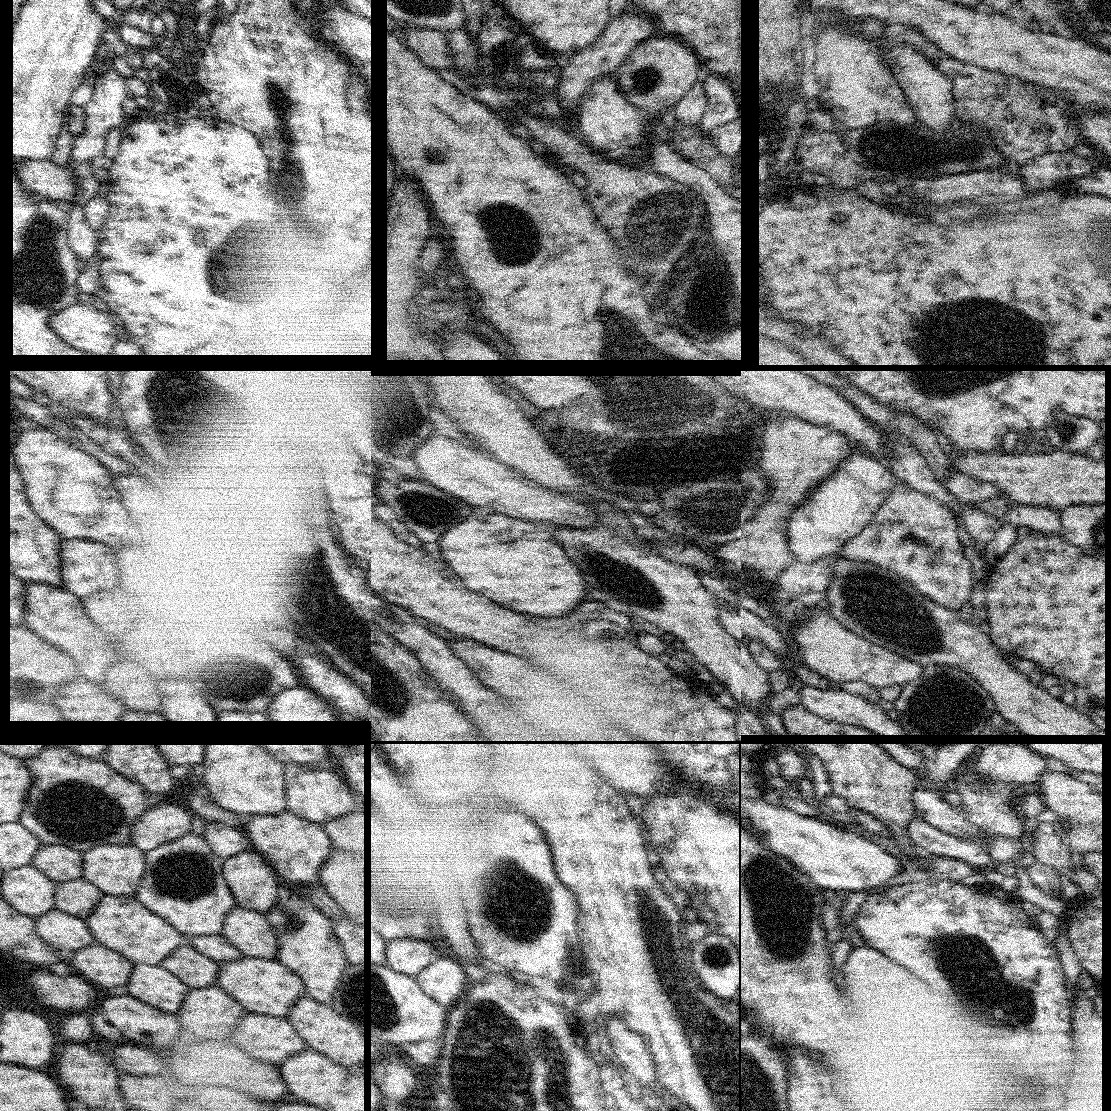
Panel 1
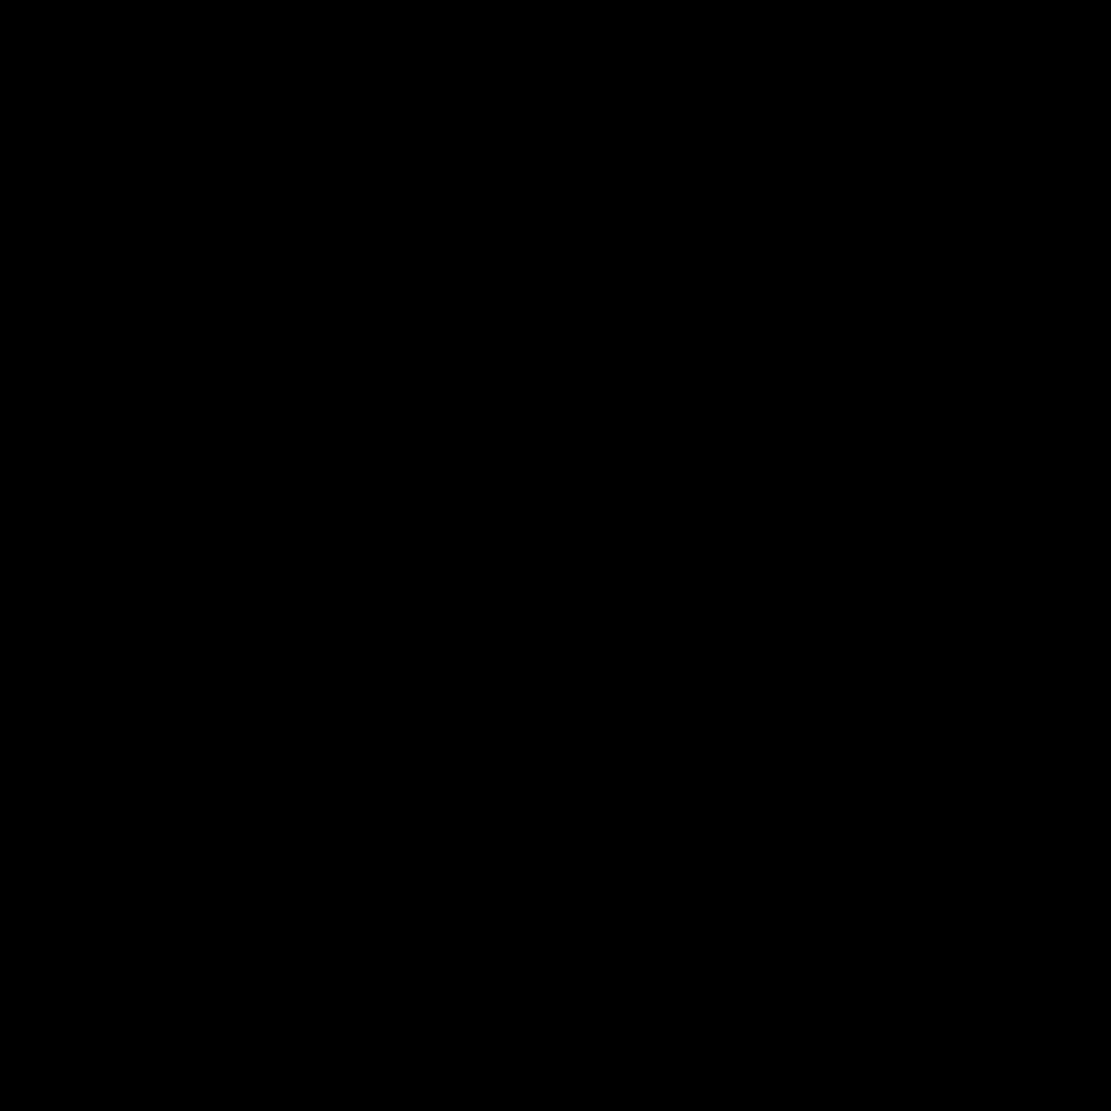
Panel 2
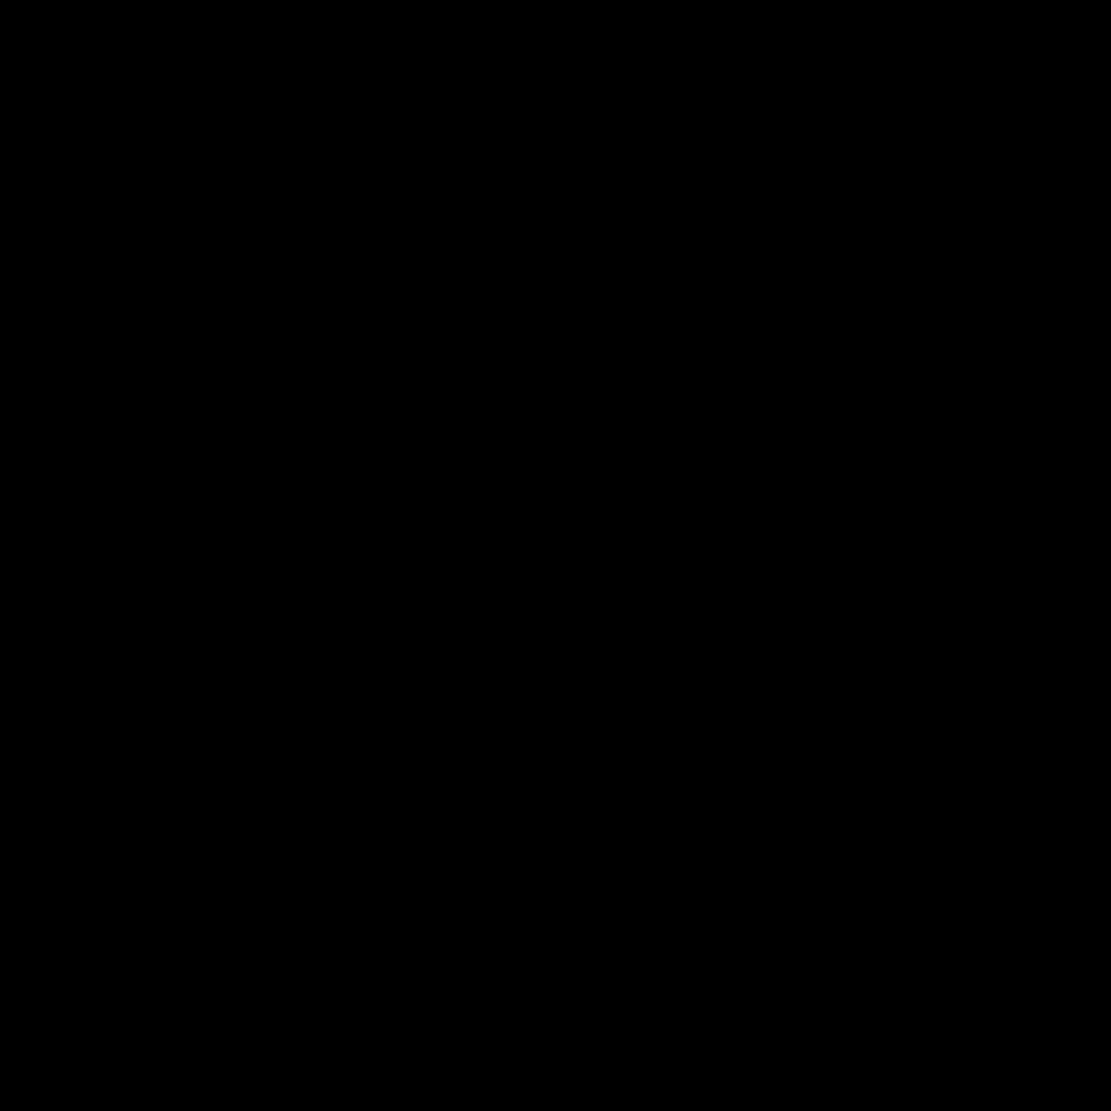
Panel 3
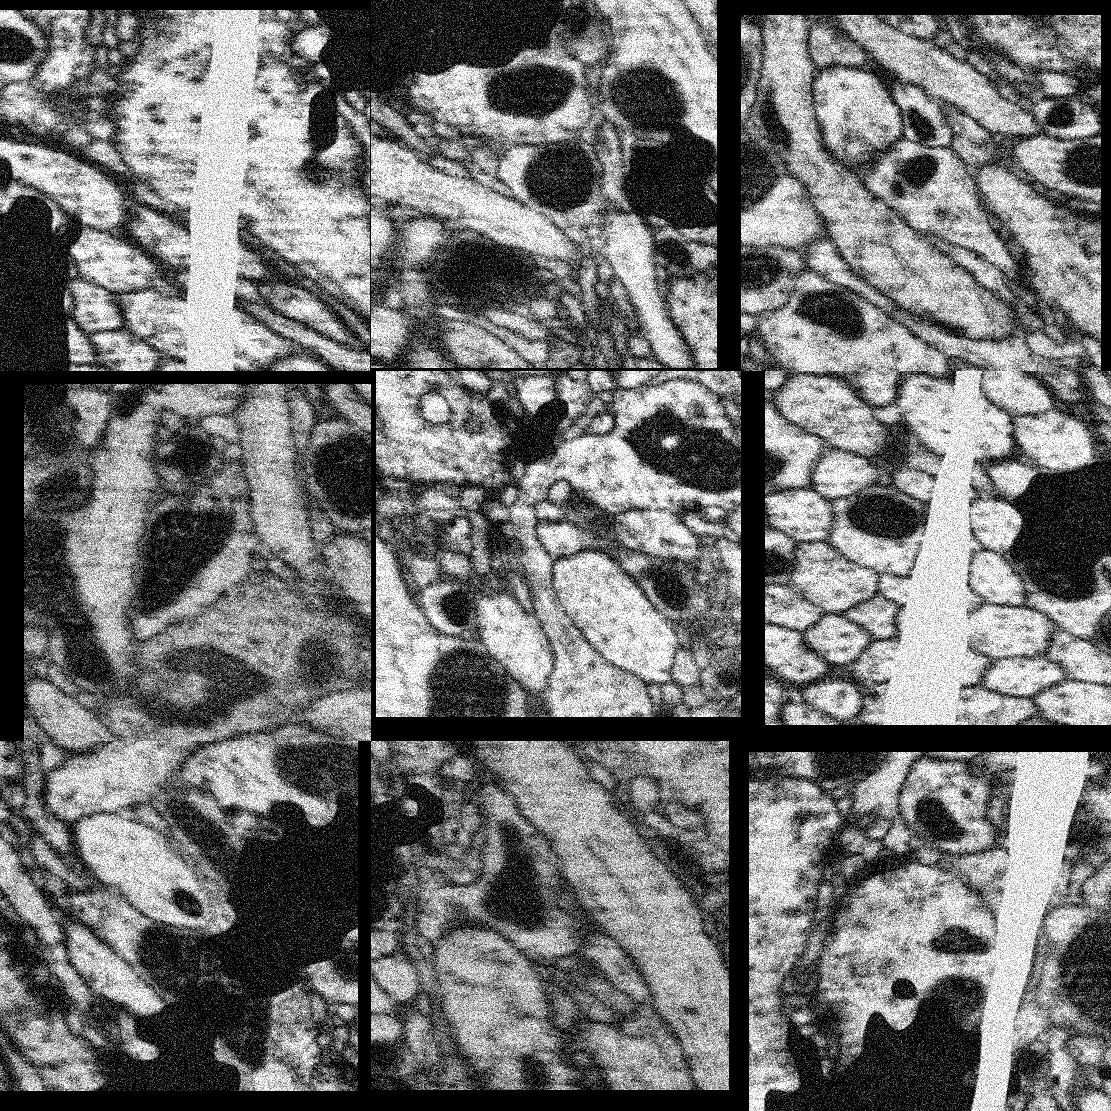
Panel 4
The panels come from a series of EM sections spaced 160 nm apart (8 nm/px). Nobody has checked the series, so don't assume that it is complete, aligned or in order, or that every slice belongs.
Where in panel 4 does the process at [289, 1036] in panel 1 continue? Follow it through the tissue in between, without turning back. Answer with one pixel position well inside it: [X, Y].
[1013, 677]

